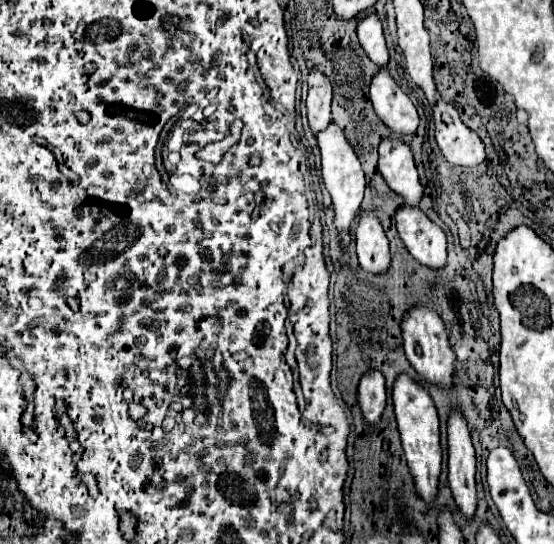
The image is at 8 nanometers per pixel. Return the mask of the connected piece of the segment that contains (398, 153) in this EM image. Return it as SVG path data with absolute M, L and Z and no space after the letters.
M382 140L380 148L380 160L378 160L378 170L384 176L388 188L398 194L406 206L418 208L424 188L420 184L414 158L410 148L400 142L400 140Z

